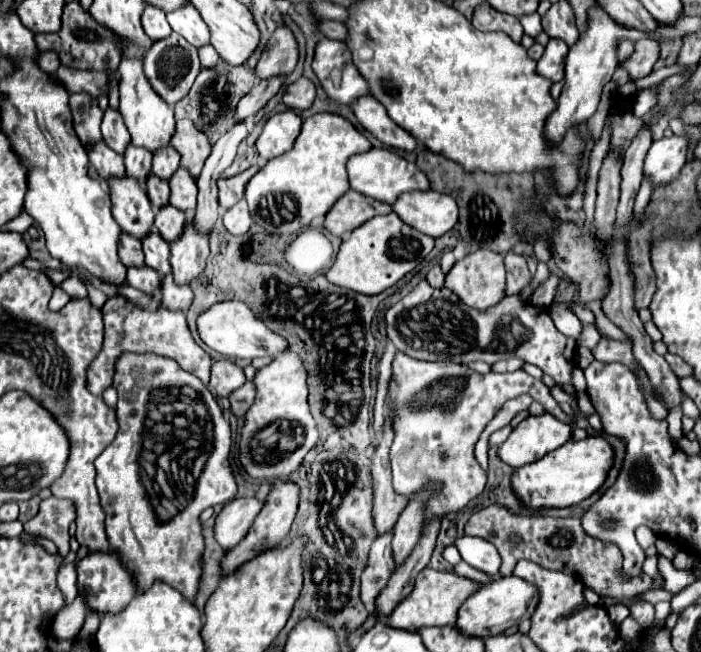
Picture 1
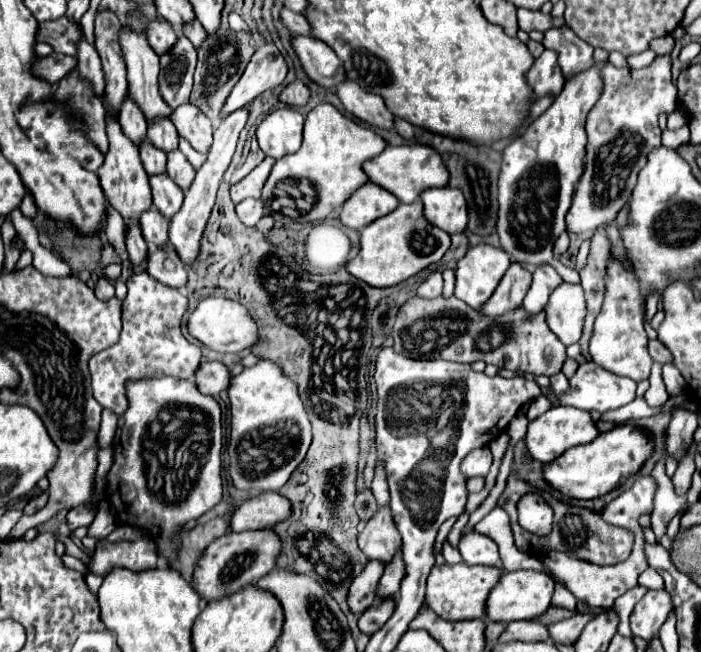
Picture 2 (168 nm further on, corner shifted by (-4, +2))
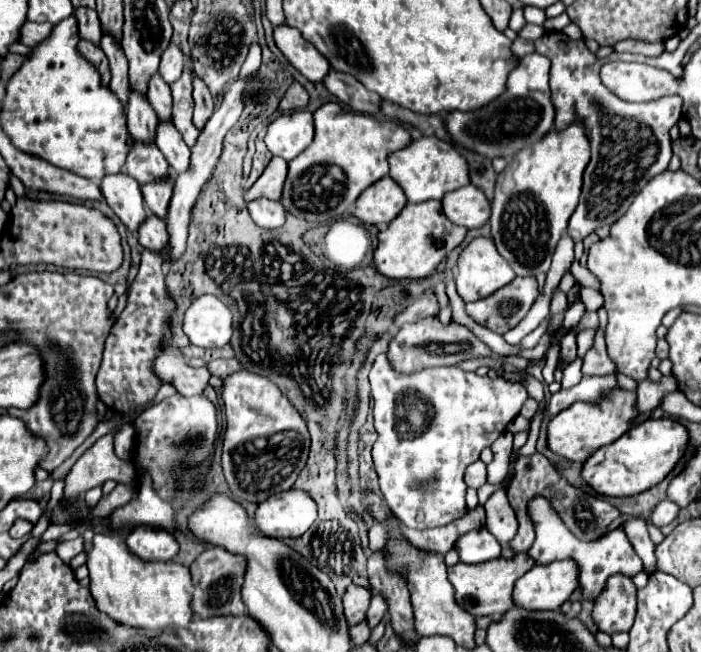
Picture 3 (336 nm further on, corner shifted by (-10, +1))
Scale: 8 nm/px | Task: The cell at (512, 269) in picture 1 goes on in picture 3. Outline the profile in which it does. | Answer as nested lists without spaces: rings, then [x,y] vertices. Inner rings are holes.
[[[515,277],[509,285],[501,287],[493,295],[467,303],[465,311],[479,325],[503,335],[519,325],[535,303],[535,297],[539,297],[535,277]]]

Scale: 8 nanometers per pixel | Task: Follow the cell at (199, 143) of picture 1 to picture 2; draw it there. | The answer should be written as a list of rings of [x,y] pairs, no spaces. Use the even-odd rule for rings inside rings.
[[[191,104],[181,106],[173,112],[171,120],[179,136],[185,138],[197,152],[209,152],[209,144],[213,144],[213,124],[199,108]]]

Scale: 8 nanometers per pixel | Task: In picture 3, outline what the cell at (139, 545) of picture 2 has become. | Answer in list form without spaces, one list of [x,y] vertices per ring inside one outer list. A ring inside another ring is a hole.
[[[137,525],[127,535],[127,545],[143,561],[171,561],[179,551],[177,539],[155,525]]]

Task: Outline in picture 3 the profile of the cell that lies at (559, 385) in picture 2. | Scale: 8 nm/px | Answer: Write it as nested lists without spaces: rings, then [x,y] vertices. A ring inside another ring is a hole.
[[[577,357],[575,361],[571,361],[567,367],[565,367],[565,371],[563,371],[563,381],[561,381],[561,385],[563,385],[563,389],[569,389],[569,387],[573,387],[573,385],[577,385],[579,381],[581,381],[581,365],[583,365],[583,359],[581,357]]]

